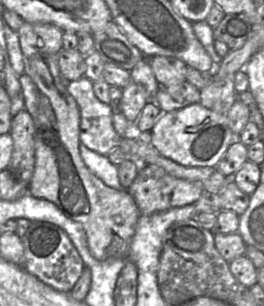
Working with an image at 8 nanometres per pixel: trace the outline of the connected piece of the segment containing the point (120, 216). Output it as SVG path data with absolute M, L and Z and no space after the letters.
M58 54L35 55L25 61L25 74L38 89L38 114L35 126L35 168L28 192L35 198L55 204L67 217L82 225L90 254L99 261L109 258L127 258L135 234L140 212L127 190L115 190L105 185L85 165L80 155L80 111L76 100L67 90L68 82L62 77Z

